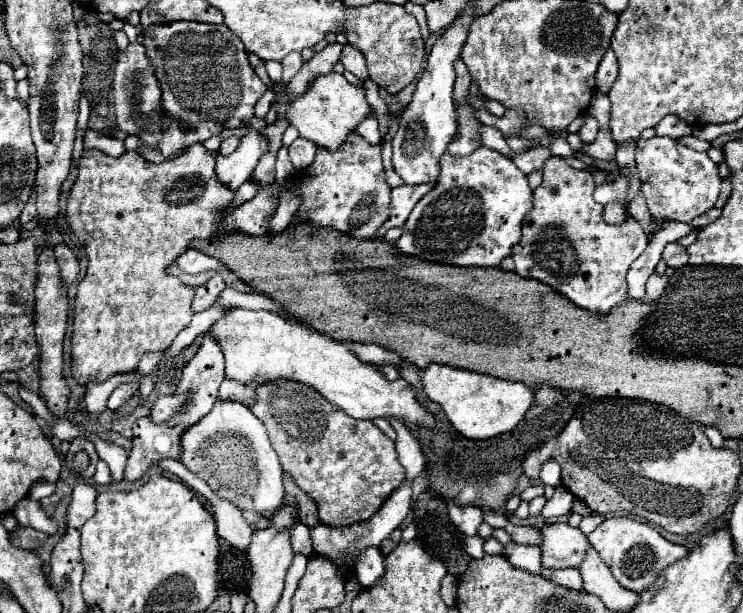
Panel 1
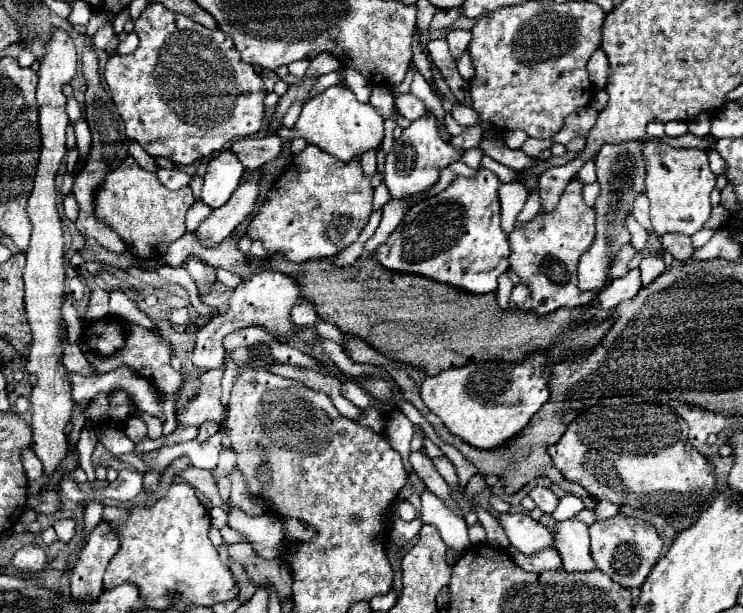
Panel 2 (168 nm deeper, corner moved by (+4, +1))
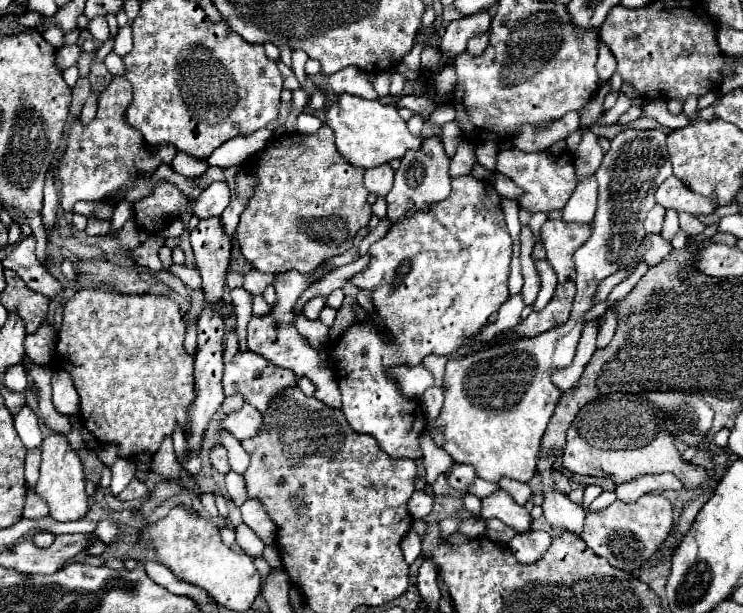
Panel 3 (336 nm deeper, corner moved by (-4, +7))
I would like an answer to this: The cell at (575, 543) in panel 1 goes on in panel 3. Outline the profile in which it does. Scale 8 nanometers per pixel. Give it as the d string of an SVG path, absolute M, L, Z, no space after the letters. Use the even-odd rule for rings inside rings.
M498 490L498 492L482 498L480 516L482 516L482 520L498 518L518 532L530 532L530 524L532 524L528 510L524 506L516 504L514 498L504 490Z

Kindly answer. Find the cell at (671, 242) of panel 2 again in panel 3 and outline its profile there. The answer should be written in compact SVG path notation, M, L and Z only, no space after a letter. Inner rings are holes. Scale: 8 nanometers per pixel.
M682 212L682 214L680 214L680 228L682 228L688 236L696 236L696 234L700 234L700 232L704 230L704 224L702 224L696 216L692 216L692 214L688 214L688 212Z

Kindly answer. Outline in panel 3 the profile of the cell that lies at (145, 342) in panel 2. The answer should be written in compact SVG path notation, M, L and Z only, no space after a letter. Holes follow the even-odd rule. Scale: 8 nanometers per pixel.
M98 284L78 290L64 304L64 320L56 340L54 368L66 370L80 396L84 428L102 444L114 444L120 458L134 460L140 454L154 456L166 436L180 426L188 432L188 408L194 402L194 356L184 350L184 314L170 296L124 294Z

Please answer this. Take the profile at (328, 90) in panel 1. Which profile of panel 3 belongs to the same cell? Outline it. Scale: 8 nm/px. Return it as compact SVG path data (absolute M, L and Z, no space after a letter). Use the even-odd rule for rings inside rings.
M342 94L340 96L340 106L328 106L326 108L326 124L332 126L334 134L336 134L336 148L338 152L354 166L360 168L374 168L374 166L382 166L388 164L390 160L402 158L408 150L420 150L422 148L422 138L410 134L406 122L400 118L398 108L396 106L384 106L378 100L366 100L366 98L358 98L358 96L350 96L350 94Z

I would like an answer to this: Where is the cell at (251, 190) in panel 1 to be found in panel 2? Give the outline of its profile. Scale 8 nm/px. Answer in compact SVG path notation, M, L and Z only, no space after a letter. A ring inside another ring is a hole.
M200 200L196 201L186 213L186 232L195 231L212 212L212 208Z

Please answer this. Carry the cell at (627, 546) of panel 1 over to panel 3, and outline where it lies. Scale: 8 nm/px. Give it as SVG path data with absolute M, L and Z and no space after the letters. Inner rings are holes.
M644 494L632 504L616 500L604 510L586 514L582 540L596 556L606 558L614 568L634 572L636 566L642 566L654 554L658 544L662 544L662 540L668 536L674 524L672 516L670 500L660 494Z

